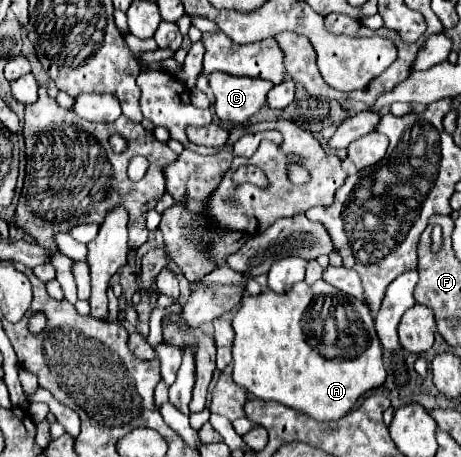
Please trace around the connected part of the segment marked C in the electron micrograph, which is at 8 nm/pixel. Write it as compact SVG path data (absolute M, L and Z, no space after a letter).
M211 73L209 85L215 93L215 113L225 123L243 125L265 103L273 85L265 79L233 77L227 73Z

